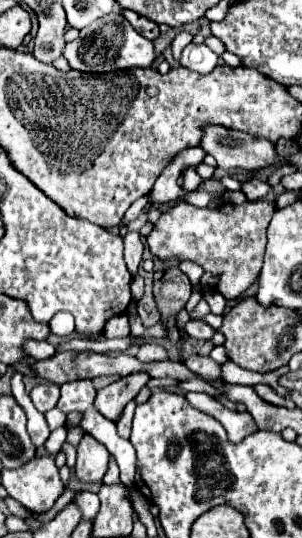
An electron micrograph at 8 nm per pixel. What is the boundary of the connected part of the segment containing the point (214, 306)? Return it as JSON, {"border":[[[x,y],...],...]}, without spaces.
{"border":[[[216,290],[214,292],[206,292],[206,300],[210,304],[210,310],[214,314],[222,314],[224,312],[224,306],[226,306],[226,298],[222,294],[218,294]]]}

